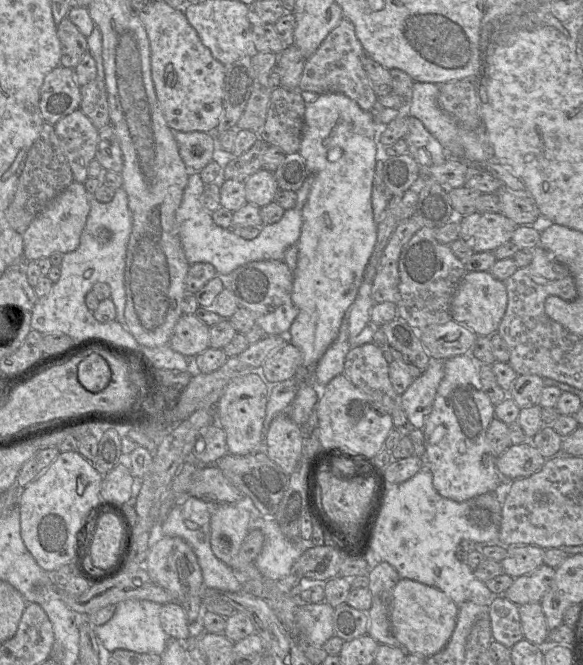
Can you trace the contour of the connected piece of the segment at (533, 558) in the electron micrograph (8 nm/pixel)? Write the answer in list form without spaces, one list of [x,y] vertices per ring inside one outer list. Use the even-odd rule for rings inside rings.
[[[535,545],[506,546],[507,553],[500,561],[504,573],[513,578],[530,573],[544,564],[545,549]]]

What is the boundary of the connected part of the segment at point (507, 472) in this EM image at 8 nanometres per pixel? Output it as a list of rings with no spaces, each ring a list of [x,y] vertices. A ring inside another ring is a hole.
[[[531,441],[511,445],[496,458],[498,472],[512,480],[526,478],[539,471],[546,458],[533,446]]]

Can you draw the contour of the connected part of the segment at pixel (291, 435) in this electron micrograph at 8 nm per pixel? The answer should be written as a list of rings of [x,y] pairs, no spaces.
[[[286,413],[279,414],[265,433],[264,451],[290,476],[302,456],[301,426]]]

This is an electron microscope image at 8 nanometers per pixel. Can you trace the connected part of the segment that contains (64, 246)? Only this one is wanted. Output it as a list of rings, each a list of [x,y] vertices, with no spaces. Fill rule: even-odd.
[[[73,181],[38,214],[23,233],[23,259],[37,261],[53,253],[66,254],[76,250],[90,212],[90,195],[83,183]]]

